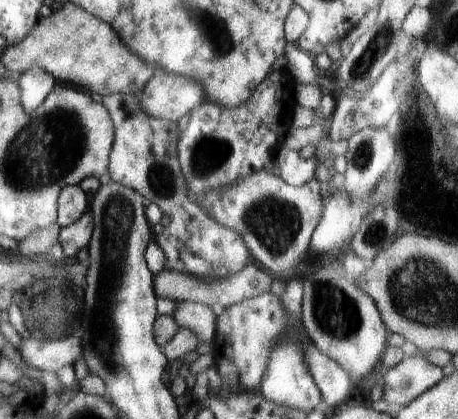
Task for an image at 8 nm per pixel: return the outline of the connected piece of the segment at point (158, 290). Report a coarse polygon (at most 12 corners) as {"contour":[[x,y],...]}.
{"contour":[[249,262],[206,282],[164,268],[155,293],[177,303],[231,306],[270,292],[263,268]]}

